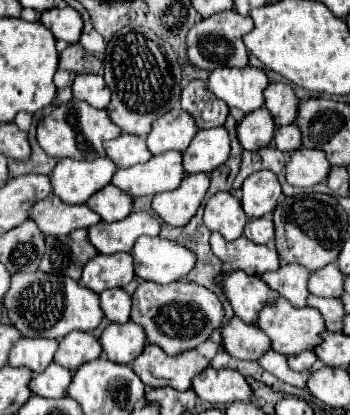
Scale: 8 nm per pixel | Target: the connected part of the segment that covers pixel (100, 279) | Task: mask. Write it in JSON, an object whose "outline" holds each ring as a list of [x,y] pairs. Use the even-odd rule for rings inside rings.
{"outline":[[[99,254],[83,268],[81,284],[97,294],[107,288],[123,288],[135,278],[131,254]]]}

